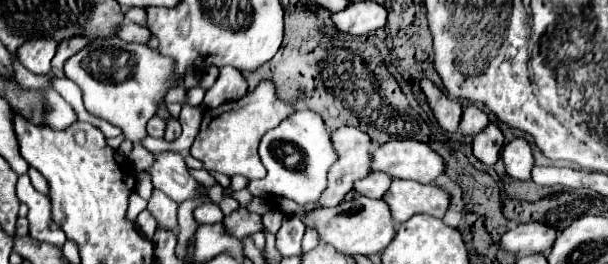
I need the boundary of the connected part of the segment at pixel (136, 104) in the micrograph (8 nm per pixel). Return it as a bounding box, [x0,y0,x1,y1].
[63,36,173,172]

